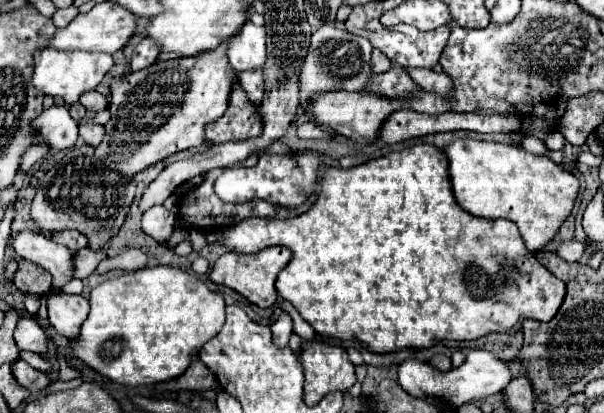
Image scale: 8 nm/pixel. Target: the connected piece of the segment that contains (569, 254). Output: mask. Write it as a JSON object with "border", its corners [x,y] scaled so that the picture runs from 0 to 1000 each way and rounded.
{"border":[[[940,579],[940,584],[927,588],[921,613],[930,617],[930,627],[950,637],[950,632],[960,632],[960,622],[967,617],[967,598],[964,598],[964,588],[957,579]]]}

